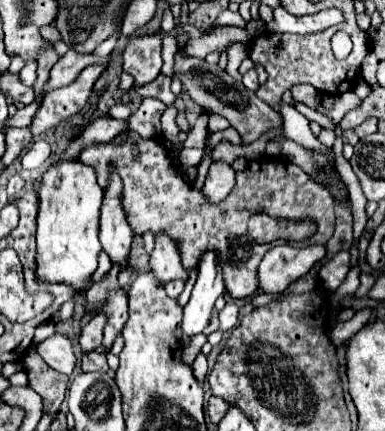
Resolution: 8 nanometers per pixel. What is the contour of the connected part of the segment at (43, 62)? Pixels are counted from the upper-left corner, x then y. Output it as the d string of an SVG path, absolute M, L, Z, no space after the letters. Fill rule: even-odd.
M49 48L47 52L41 52L39 56L39 64L37 64L37 80L33 84L33 90L35 90L35 98L41 100L41 94L43 94L43 88L49 80L49 70L53 68L53 64L59 60L59 56L55 54L53 48Z

